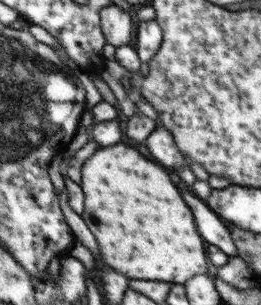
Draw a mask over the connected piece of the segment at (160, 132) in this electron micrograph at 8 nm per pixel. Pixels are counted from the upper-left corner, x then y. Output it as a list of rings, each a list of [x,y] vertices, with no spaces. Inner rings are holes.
[[[165,126],[155,128],[151,135],[145,139],[147,148],[151,150],[153,158],[161,162],[165,168],[187,167],[187,160],[177,148],[176,142]]]

